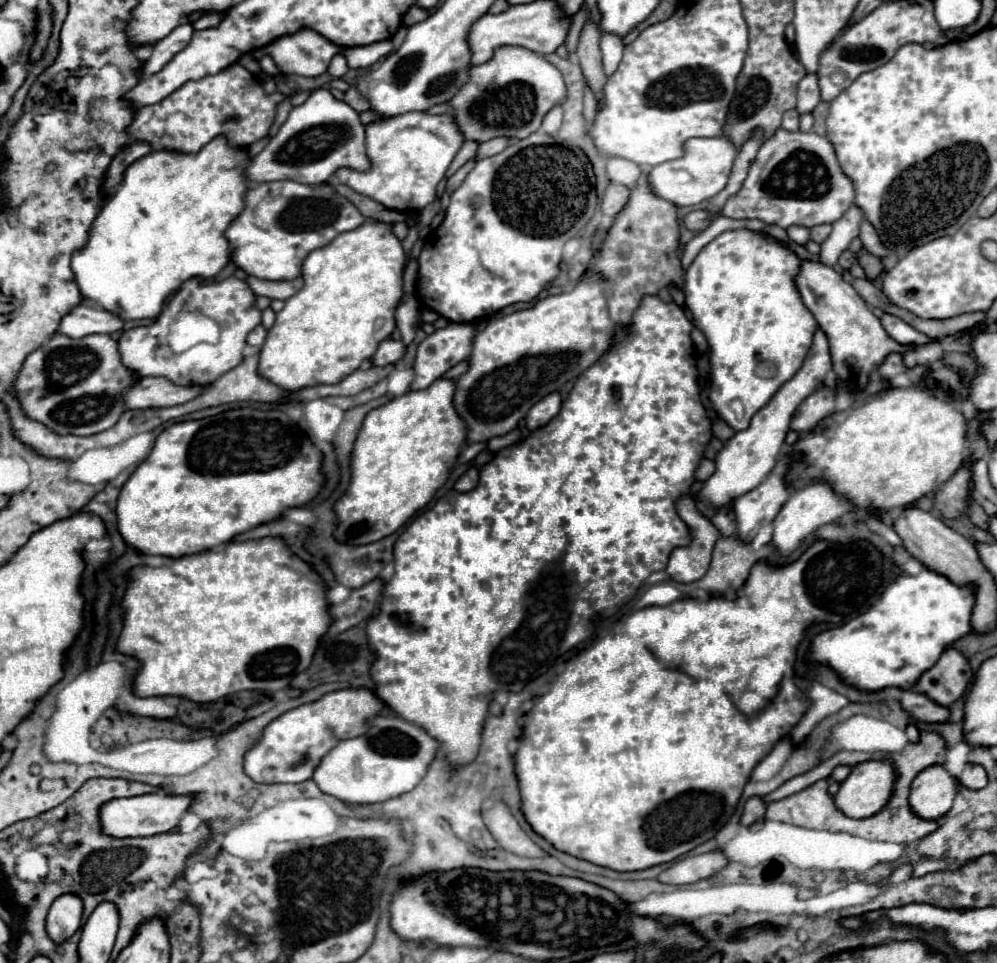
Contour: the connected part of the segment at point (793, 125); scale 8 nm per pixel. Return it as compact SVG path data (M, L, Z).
M787 110L785 114L783 114L783 124L781 124L781 128L785 128L785 130L799 130L799 112L797 110Z

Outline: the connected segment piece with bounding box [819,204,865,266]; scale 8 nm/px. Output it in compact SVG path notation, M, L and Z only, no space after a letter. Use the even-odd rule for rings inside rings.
M853 204L837 222L833 222L833 232L821 244L819 256L823 264L833 266L837 262L839 254L849 248L853 238L859 236L859 226L863 220L865 220L865 214L861 214L861 210L857 210L857 206Z

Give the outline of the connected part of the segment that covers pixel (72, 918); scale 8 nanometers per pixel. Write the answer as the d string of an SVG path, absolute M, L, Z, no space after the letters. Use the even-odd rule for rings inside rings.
M63 894L57 898L47 914L47 934L53 942L65 942L81 928L83 902L77 894Z

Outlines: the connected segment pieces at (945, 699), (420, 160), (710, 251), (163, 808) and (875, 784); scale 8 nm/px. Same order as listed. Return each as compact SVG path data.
M955 648L945 650L937 664L929 668L919 678L921 692L927 694L931 700L935 700L941 706L949 706L955 700L959 700L969 682L973 680L973 670L969 660Z
M409 112L399 114L393 118L383 118L377 122L371 122L367 126L367 154L371 158L371 170L369 172L355 172L341 168L335 172L335 176L353 188L359 194L365 194L377 202L381 202L387 208L393 210L423 210L427 204L431 204L437 198L437 184L445 178L445 172L449 164L453 162L455 154L459 152L465 138L461 138L461 130L457 130L457 122L453 122L451 114L427 114L427 112Z
M741 228L723 232L709 242L687 268L685 274L685 304L693 314L695 326L705 334L711 348L711 404L719 416L733 428L745 430L751 416L769 402L769 398L785 384L805 360L805 354L813 342L817 322L805 304L797 286L793 286L793 274L797 274L797 254L777 246L773 238L761 238L761 234Z
M153 792L133 798L117 798L107 802L101 808L101 828L105 834L115 838L131 838L131 836L153 836L161 832L171 832L177 828L183 814L189 810L189 802L193 798L177 796L177 794L165 794L165 792Z
M861 762L853 766L847 780L843 780L839 792L835 794L835 804L849 818L869 818L877 814L877 810L881 810L885 802L889 802L889 794L893 794L893 778L897 778L897 774L893 774L893 766L889 766L889 762Z

